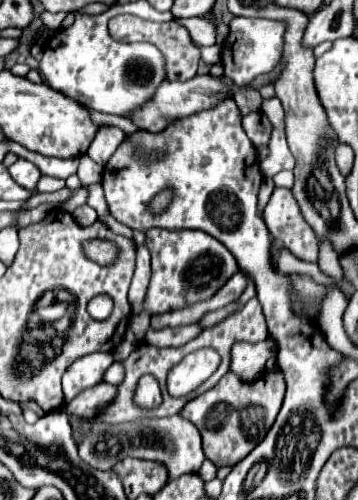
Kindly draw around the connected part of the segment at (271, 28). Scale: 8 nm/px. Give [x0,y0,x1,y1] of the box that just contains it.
[221,17,285,85]

